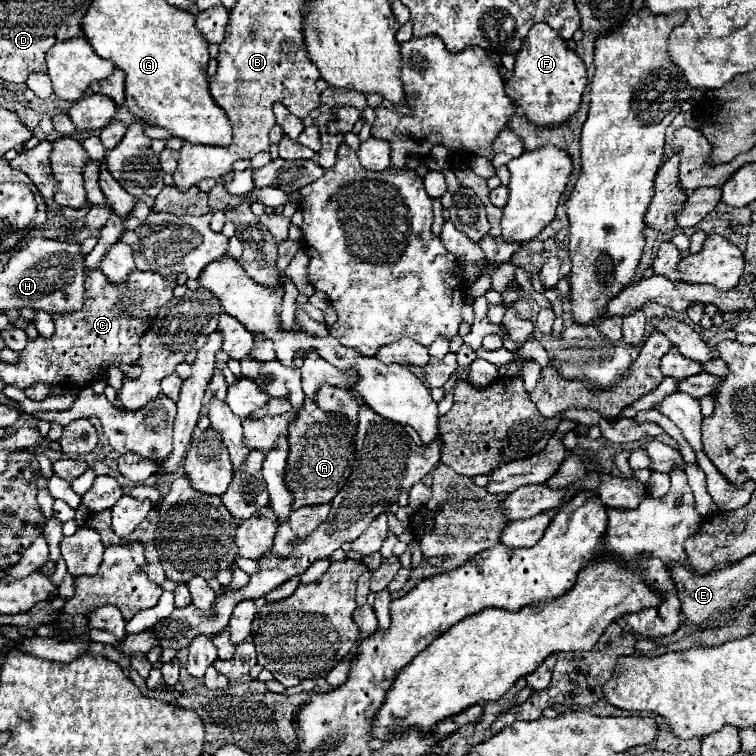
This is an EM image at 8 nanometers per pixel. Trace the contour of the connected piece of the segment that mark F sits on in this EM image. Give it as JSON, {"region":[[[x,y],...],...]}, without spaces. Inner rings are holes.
{"region":[[[536,23],[516,55],[516,67],[506,81],[506,95],[520,105],[526,119],[536,127],[554,127],[568,121],[580,107],[582,91],[586,87],[586,67],[582,59],[566,47],[564,39],[546,23]]]}

